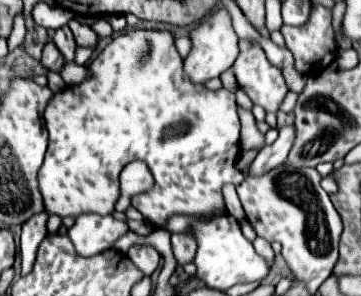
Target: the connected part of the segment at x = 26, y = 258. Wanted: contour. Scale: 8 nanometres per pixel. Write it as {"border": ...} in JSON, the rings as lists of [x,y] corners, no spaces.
{"border":[[[42,212],[42,214],[36,214],[30,222],[22,224],[22,246],[20,246],[22,276],[32,270],[32,264],[34,264],[34,258],[36,258],[36,250],[38,250],[38,242],[42,242],[48,236],[46,220],[48,220],[48,214]]]}

